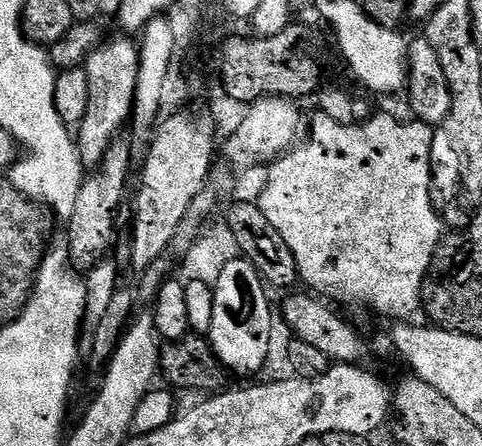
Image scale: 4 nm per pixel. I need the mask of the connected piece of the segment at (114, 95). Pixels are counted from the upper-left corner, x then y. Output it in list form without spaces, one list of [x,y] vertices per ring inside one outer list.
[[[118,37],[118,47],[103,51],[95,47],[84,60],[84,72],[88,77],[88,113],[84,113],[76,131],[78,152],[87,168],[97,168],[105,157],[109,145],[116,139],[118,130],[129,124],[134,110],[134,94],[138,84],[139,44],[130,37]]]

